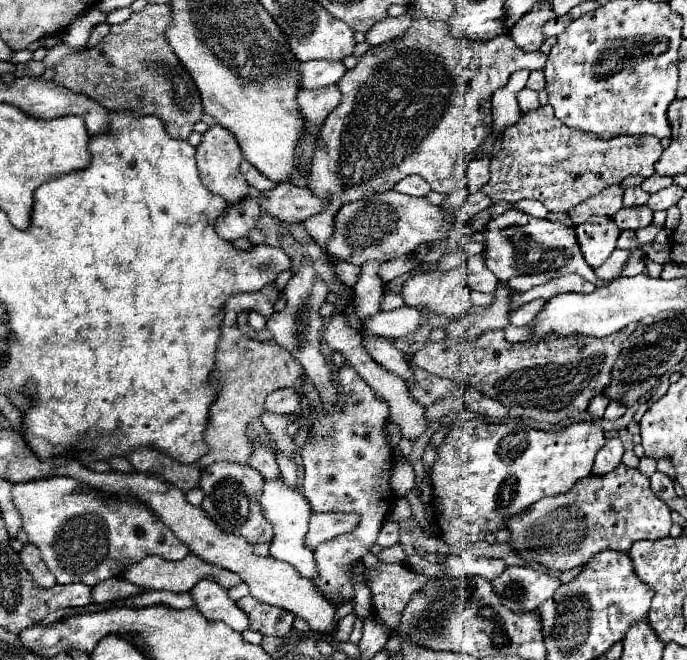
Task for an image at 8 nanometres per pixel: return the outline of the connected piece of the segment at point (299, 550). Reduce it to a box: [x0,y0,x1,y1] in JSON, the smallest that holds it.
[261,478,317,582]

